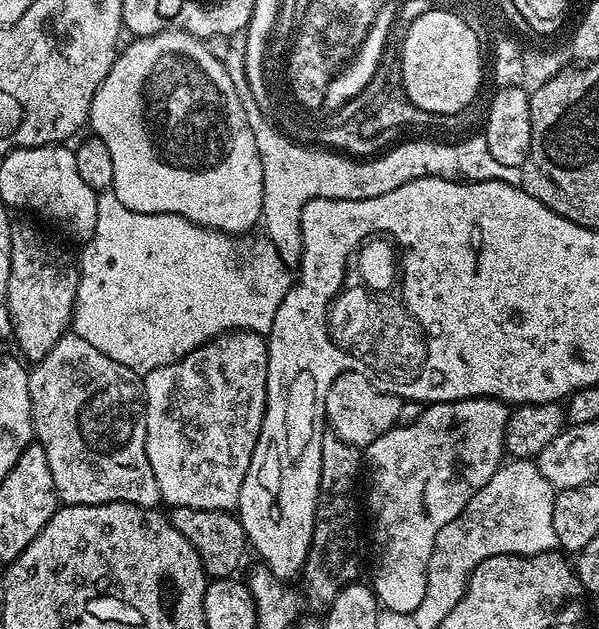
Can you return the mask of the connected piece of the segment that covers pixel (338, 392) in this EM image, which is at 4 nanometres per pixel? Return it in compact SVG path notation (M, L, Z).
M339 374L324 397L324 414L332 425L331 433L357 448L368 447L371 442L378 440L378 436L397 425L401 421L400 406L401 399L382 392L361 374Z

